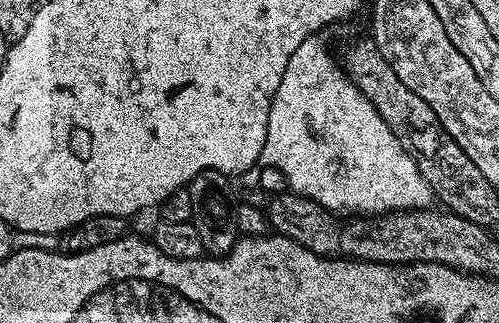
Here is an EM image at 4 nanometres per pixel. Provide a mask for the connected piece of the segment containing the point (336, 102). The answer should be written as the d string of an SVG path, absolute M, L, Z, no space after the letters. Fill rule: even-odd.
M316 37L302 41L302 45L298 45L298 49L294 49L294 57L290 57L290 61L286 61L286 73L282 73L282 85L278 85L278 93L274 93L274 101L270 105L270 121L268 122L268 127L264 129L264 144L258 152L259 162L266 167L276 166L285 175L287 186L295 194L307 199L313 199L328 213L352 211L348 213L355 213L360 217L379 217L393 211L414 211L427 208L431 204L428 202L433 202L434 196L426 177L422 177L422 173L418 173L418 165L414 165L414 161L402 149L398 137L394 137L394 133L390 133L388 126L379 119L378 109L374 109L371 101L363 95L359 88L356 87L356 84L341 70L337 60L336 63L332 60L331 53L319 43L320 41Z

